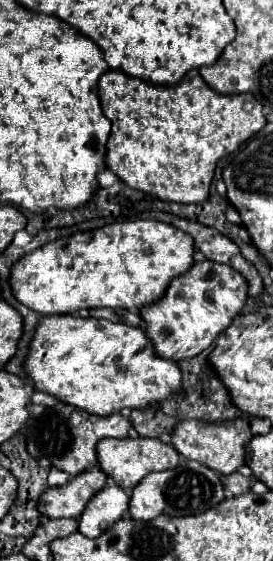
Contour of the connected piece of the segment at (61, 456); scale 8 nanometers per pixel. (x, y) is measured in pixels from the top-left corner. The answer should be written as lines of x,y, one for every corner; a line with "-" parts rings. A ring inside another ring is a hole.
58,403
54,407
48,407
40,417
32,419
26,423
24,427
24,437
26,437
26,449
30,451
32,457
40,459
50,459
52,467
68,473
68,475
78,475
82,473
86,467
96,463
96,443
104,437
128,437
128,429
132,427
132,423
122,417
120,413
116,415
92,415
88,411
76,409
72,405
66,403
-
78,413
80,415
80,423
72,425
72,415

